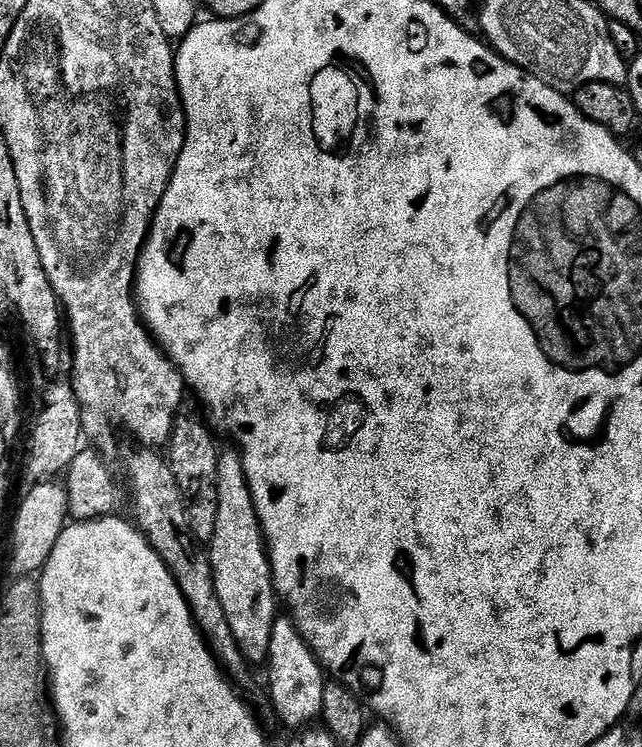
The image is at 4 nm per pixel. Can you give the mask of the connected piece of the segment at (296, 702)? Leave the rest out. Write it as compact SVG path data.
M277 618L270 642L270 654L266 661L268 668L268 696L276 716L291 730L303 730L315 725L323 714L322 698L326 673L312 648L302 638L291 618Z

